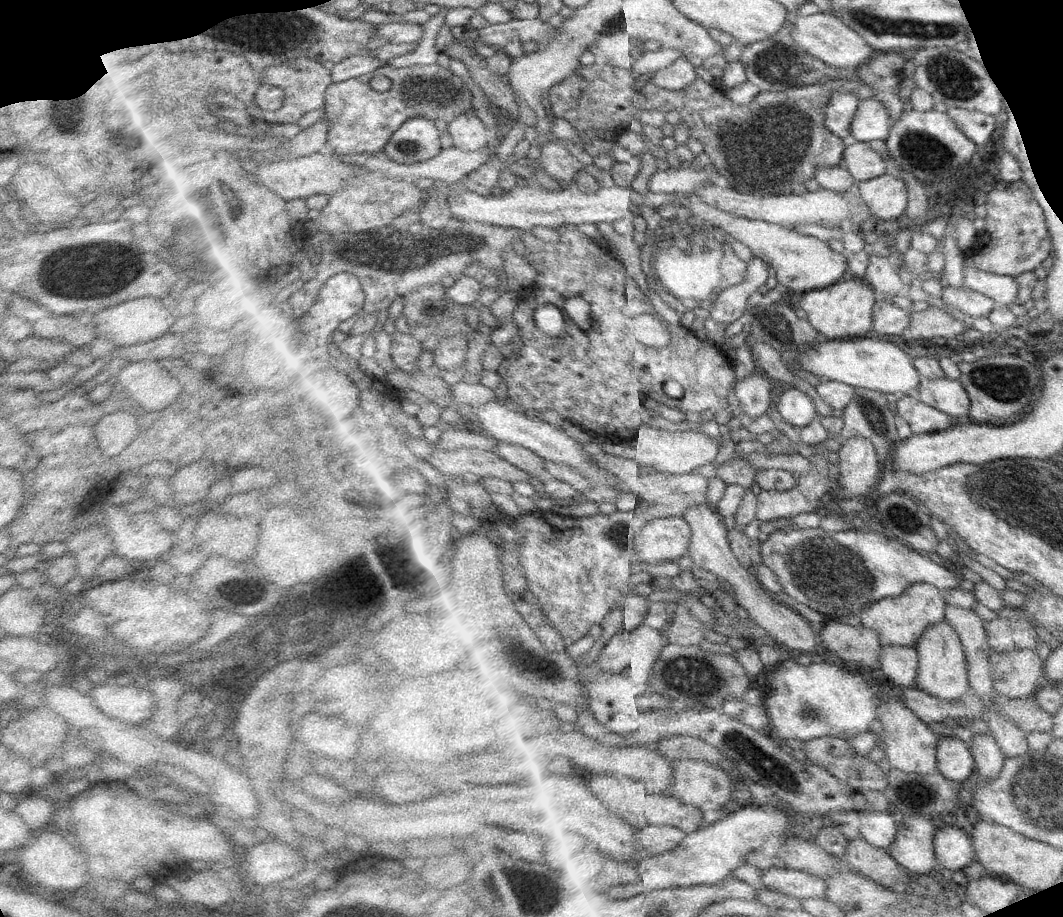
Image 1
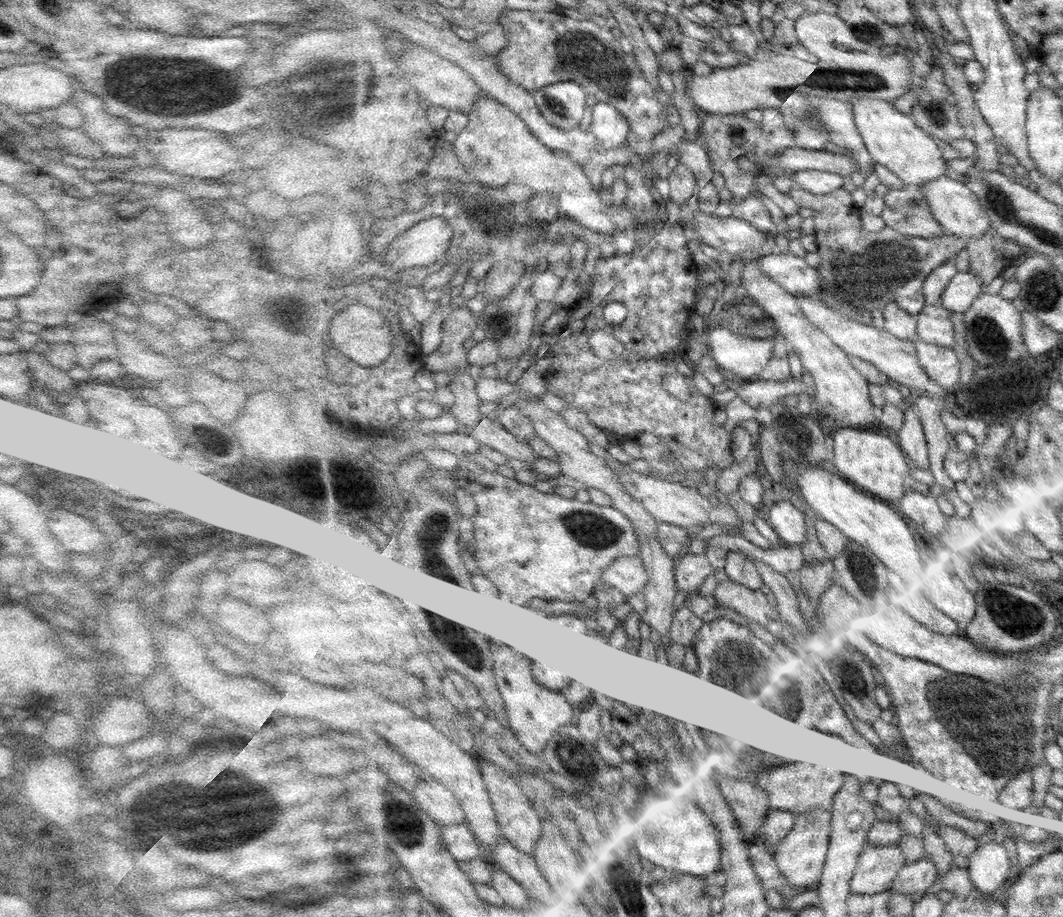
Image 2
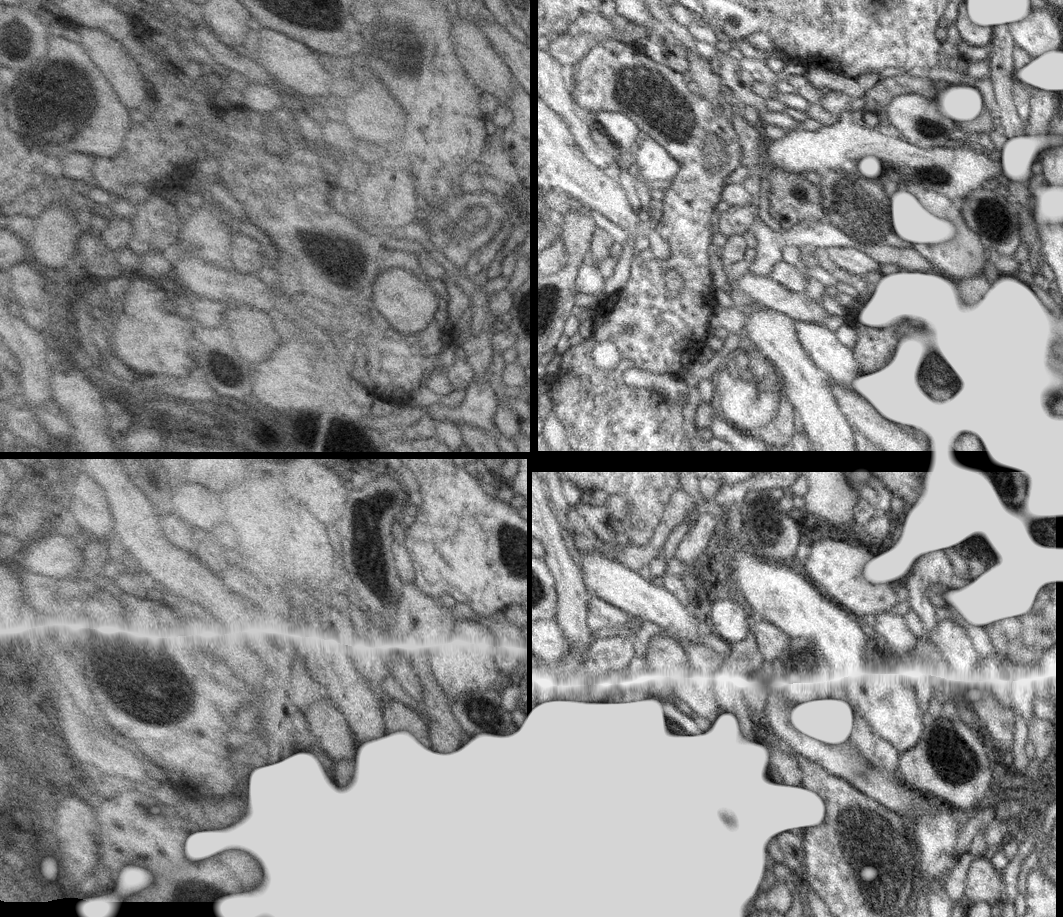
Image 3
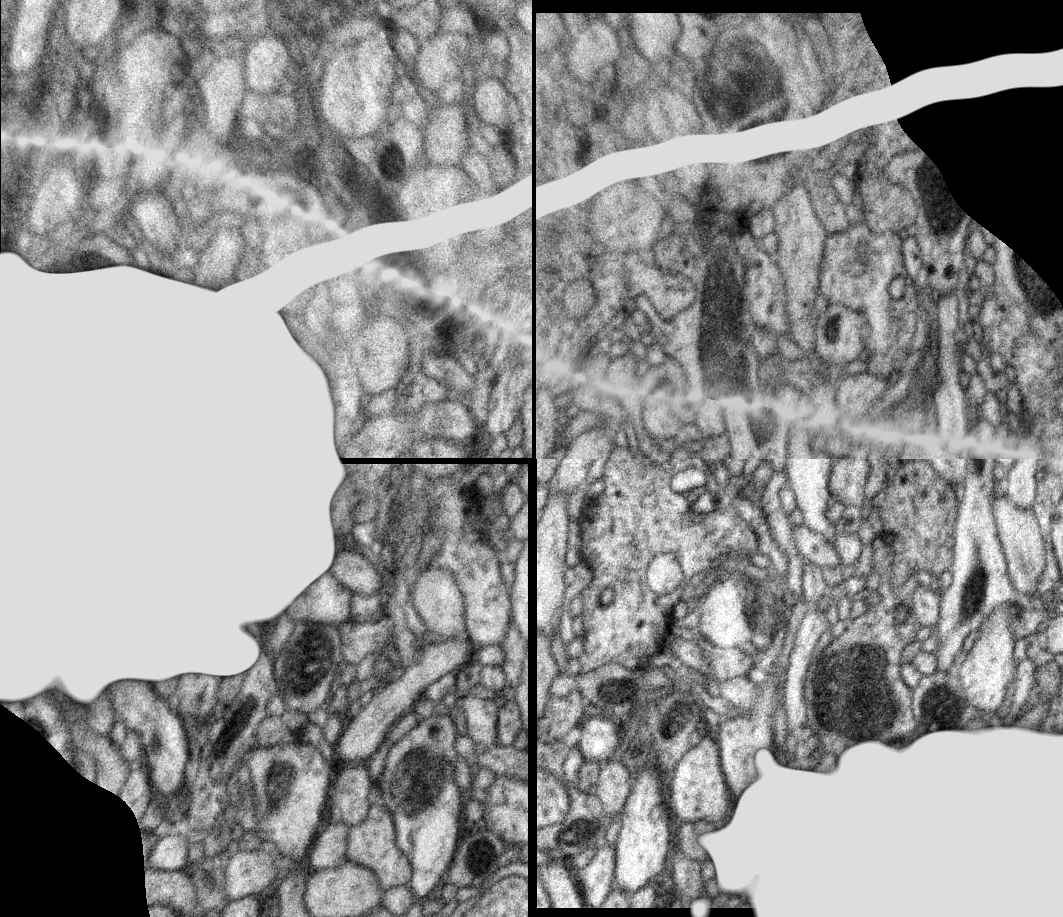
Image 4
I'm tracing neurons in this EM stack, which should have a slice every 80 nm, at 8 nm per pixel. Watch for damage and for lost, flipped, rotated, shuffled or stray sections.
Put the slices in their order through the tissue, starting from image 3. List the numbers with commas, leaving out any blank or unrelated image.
3, 2, 1, 4

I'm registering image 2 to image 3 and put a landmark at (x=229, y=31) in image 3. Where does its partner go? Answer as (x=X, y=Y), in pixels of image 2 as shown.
(x=115, y=147)

